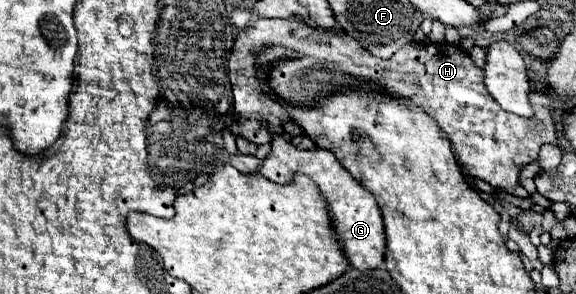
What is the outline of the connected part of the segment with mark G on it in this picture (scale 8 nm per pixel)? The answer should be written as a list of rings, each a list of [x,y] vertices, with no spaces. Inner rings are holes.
[[[276,136],[272,140],[272,152],[266,160],[262,160],[260,174],[276,184],[290,184],[294,174],[306,174],[312,178],[318,188],[322,190],[326,202],[330,204],[330,212],[334,216],[334,228],[340,238],[340,244],[344,248],[346,258],[350,258],[350,264],[356,270],[374,270],[384,266],[384,252],[386,252],[386,234],[384,234],[384,220],[382,212],[374,200],[374,196],[352,178],[348,170],[340,162],[336,162],[336,156],[332,156],[328,150],[298,150],[282,136]]]

